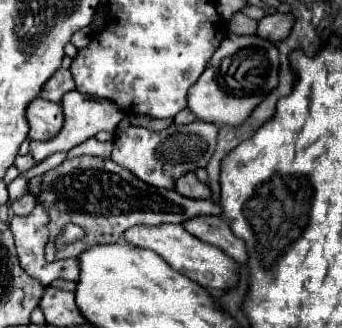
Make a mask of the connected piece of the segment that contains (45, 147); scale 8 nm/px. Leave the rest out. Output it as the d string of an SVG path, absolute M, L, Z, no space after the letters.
M69 91L63 95L63 115L65 115L65 123L63 129L49 141L31 141L31 155L35 159L35 163L45 161L47 157L51 157L53 153L59 151L69 151L77 145L81 145L83 141L95 137L99 131L111 131L115 133L115 129L119 127L119 123L127 117L127 113L119 107L115 107L115 103L111 103L111 111L109 111L109 101L107 99L91 99L79 91Z

